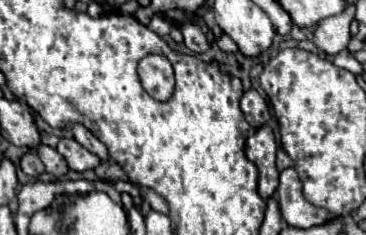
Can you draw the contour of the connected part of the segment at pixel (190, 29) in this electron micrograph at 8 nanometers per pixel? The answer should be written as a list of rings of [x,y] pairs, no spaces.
[[[185,22],[185,24],[177,26],[177,28],[181,30],[181,34],[183,34],[183,42],[185,42],[185,46],[187,46],[191,52],[195,52],[195,54],[203,54],[203,52],[207,52],[209,42],[207,42],[205,34],[201,32],[201,28],[199,28],[197,24],[193,24],[193,22]]]

